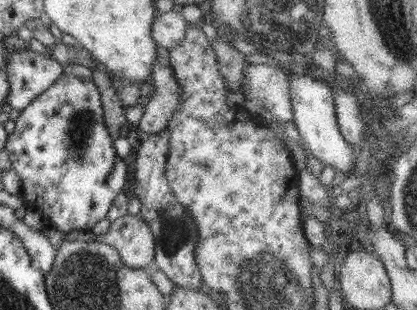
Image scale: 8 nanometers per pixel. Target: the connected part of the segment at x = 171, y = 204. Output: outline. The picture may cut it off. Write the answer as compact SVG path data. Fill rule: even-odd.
M168 129L157 136L146 137L141 141L134 167L134 193L140 201L140 218L149 225L154 234L154 261L158 269L166 275L174 285L181 288L200 290L203 277L195 260L195 247L199 240L198 226L190 217L169 186L166 177L168 154Z

